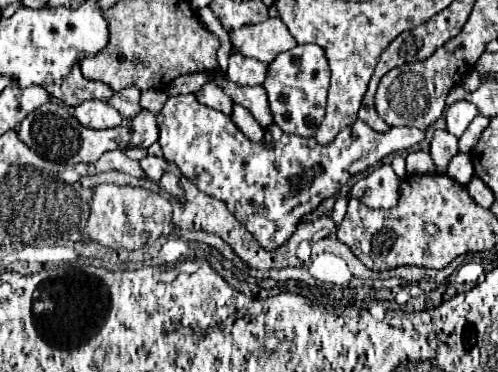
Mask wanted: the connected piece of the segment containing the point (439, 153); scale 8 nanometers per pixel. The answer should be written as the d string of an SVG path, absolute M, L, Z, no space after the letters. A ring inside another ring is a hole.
M436 130L434 138L432 138L432 160L436 164L438 174L446 172L448 162L452 160L452 156L456 156L458 152L458 140L454 134L450 134L448 130Z

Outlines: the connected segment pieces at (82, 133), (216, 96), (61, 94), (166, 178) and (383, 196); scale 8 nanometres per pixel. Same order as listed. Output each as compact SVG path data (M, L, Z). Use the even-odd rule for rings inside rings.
M46 102L32 114L28 114L22 124L18 126L18 138L34 150L40 158L46 158L56 164L78 164L78 162L96 162L106 150L126 150L132 146L148 148L158 140L158 124L156 116L148 110L142 110L134 120L124 118L120 126L106 128L106 130L92 130L86 126L80 126L78 120L68 114L64 106L58 106L56 102Z
M206 82L206 84L196 92L196 98L198 98L198 102L204 104L204 106L216 108L216 110L228 114L228 116L232 114L232 106L234 106L232 98L226 96L224 90L220 90L220 86L216 86L216 84Z
M76 64L72 68L72 72L68 74L68 78L64 78L64 82L60 84L54 84L50 88L50 94L58 100L62 100L66 106L78 106L80 102L86 102L86 100L110 100L114 90L104 84L104 82L98 82L98 80L88 80L82 76L80 72L80 66Z
M170 172L162 176L162 180L160 180L160 188L162 188L162 190L166 190L172 198L176 198L176 200L180 200L180 202L184 202L184 190L180 188L178 178L176 178L176 176L172 176Z
M382 164L374 168L368 176L358 180L352 186L350 196L358 198L366 208L388 210L398 204L400 182L402 178L398 178L388 164Z

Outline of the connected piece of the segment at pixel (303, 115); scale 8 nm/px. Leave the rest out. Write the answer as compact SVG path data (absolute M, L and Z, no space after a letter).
M298 44L292 50L278 54L276 60L268 64L268 74L264 80L274 122L286 134L314 136L324 118L328 86L330 86L330 68L324 50L318 44Z

